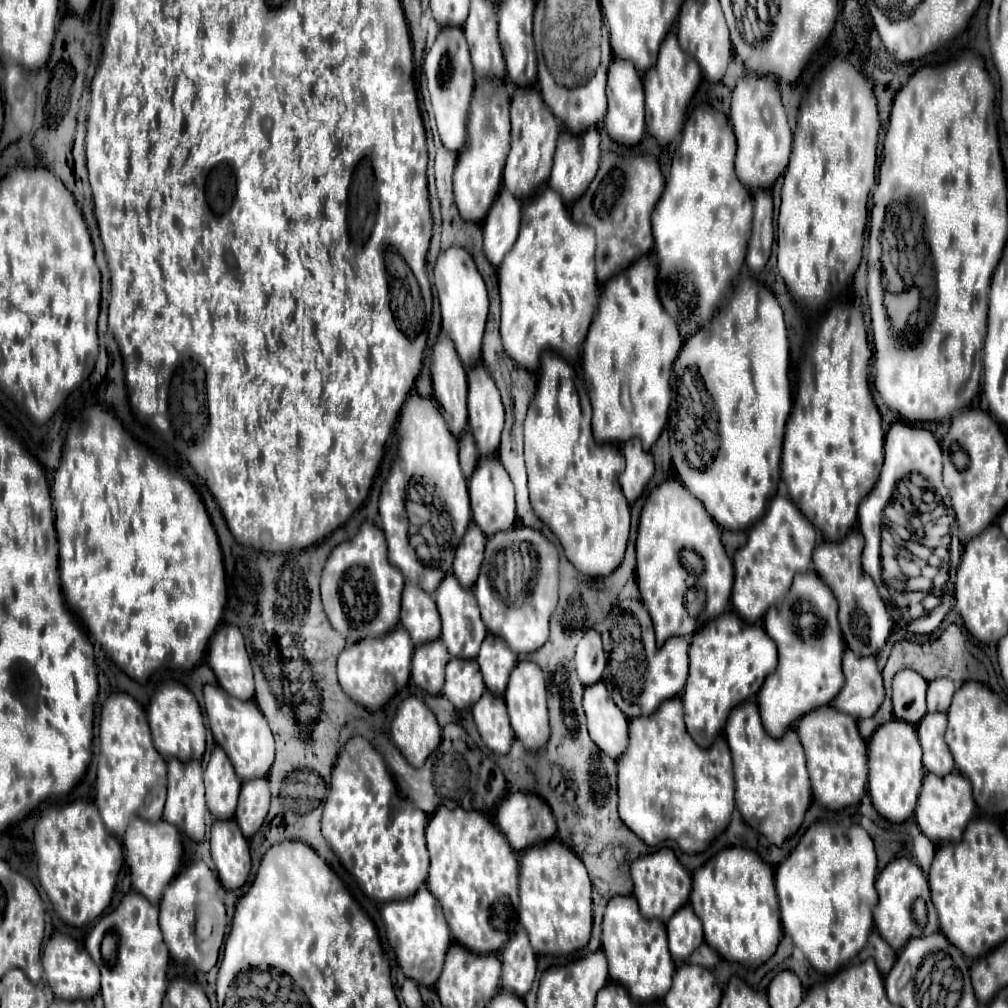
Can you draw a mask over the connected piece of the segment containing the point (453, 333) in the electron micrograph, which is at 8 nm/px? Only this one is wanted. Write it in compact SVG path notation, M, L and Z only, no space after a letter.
M450 247L440 253L434 265L434 285L438 289L442 307L442 329L454 341L464 367L470 367L480 359L482 335L488 317L488 291L476 269L476 263L472 261L472 255L460 247Z

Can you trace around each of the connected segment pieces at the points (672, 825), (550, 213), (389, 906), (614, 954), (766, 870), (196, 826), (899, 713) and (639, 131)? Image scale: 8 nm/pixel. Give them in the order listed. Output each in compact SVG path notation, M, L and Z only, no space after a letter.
M680 697L664 701L652 717L636 717L628 723L628 749L616 763L620 819L646 845L674 839L684 853L700 853L726 829L736 807L728 743L718 737L712 749L700 749L684 729Z
M544 187L532 201L524 205L520 235L510 253L498 267L500 299L502 299L502 323L500 333L506 353L524 369L534 373L540 363L542 351L556 351L562 357L580 359L580 347L592 323L598 299L598 281L594 273L594 237L592 229L576 225L570 217L562 197L552 189Z
M422 885L412 897L406 897L404 901L388 901L382 907L382 919L386 925L388 943L392 945L404 975L414 979L418 985L432 987L442 971L444 955L450 947L450 929L436 897L432 897L430 889Z
M616 895L608 901L602 923L602 949L608 957L610 981L624 985L636 1003L664 999L674 973L668 935L664 933L662 921L648 921L640 915L632 895Z
M728 847L698 867L690 905L704 925L706 943L724 959L758 967L774 955L782 935L774 869L756 851Z
M176 757L168 759L168 799L164 807L164 819L184 831L190 839L204 839L204 815L206 815L206 799L204 799L204 779L202 765L198 759L180 761Z
M902 669L892 681L894 717L916 725L926 715L926 679L914 669Z
M620 57L612 59L608 69L606 95L608 95L608 113L604 125L610 139L618 141L620 145L638 145L638 141L644 135L644 87L640 75L636 73L636 69L632 69L630 61L620 61Z

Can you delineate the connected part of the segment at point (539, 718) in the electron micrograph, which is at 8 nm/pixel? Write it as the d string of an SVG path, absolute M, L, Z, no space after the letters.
M520 661L512 671L508 689L504 693L504 701L508 705L508 715L516 737L530 751L540 751L546 747L550 737L548 727L548 707L546 707L546 679L542 669L534 661Z

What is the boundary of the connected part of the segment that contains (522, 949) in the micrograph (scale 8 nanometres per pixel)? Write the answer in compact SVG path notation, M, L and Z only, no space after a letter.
M518 927L502 949L502 989L524 997L536 977L536 955L528 933Z

